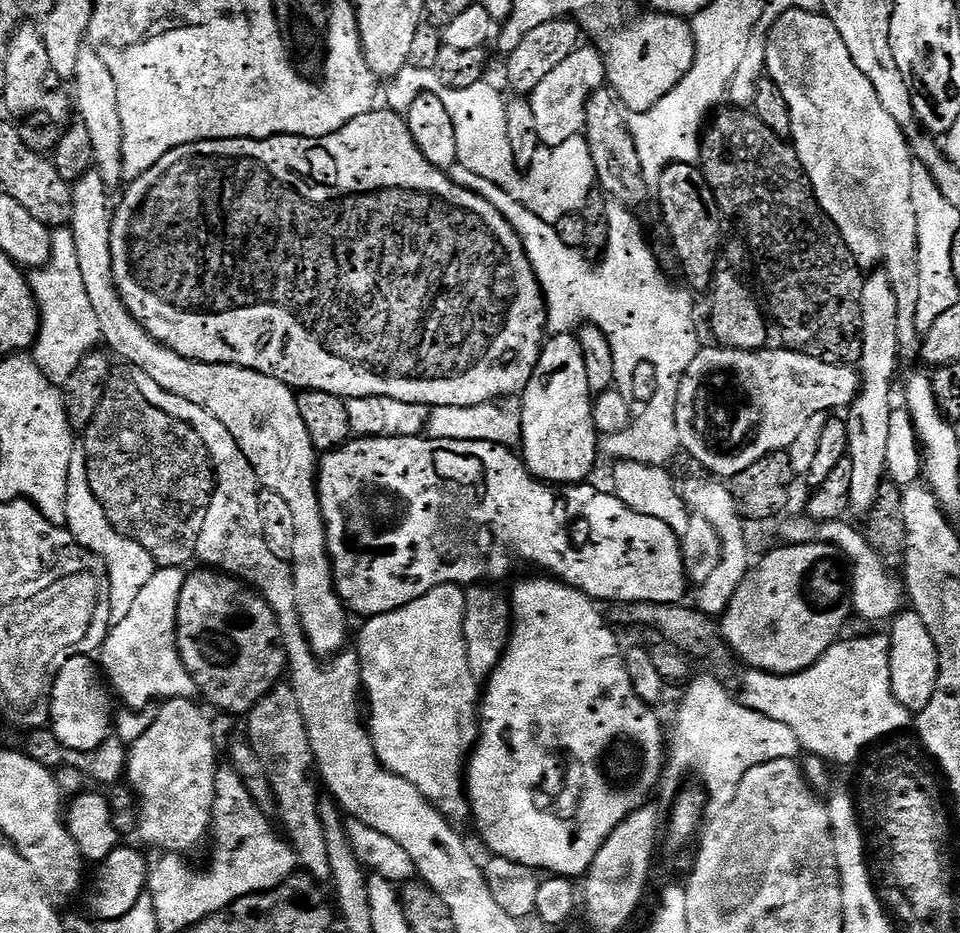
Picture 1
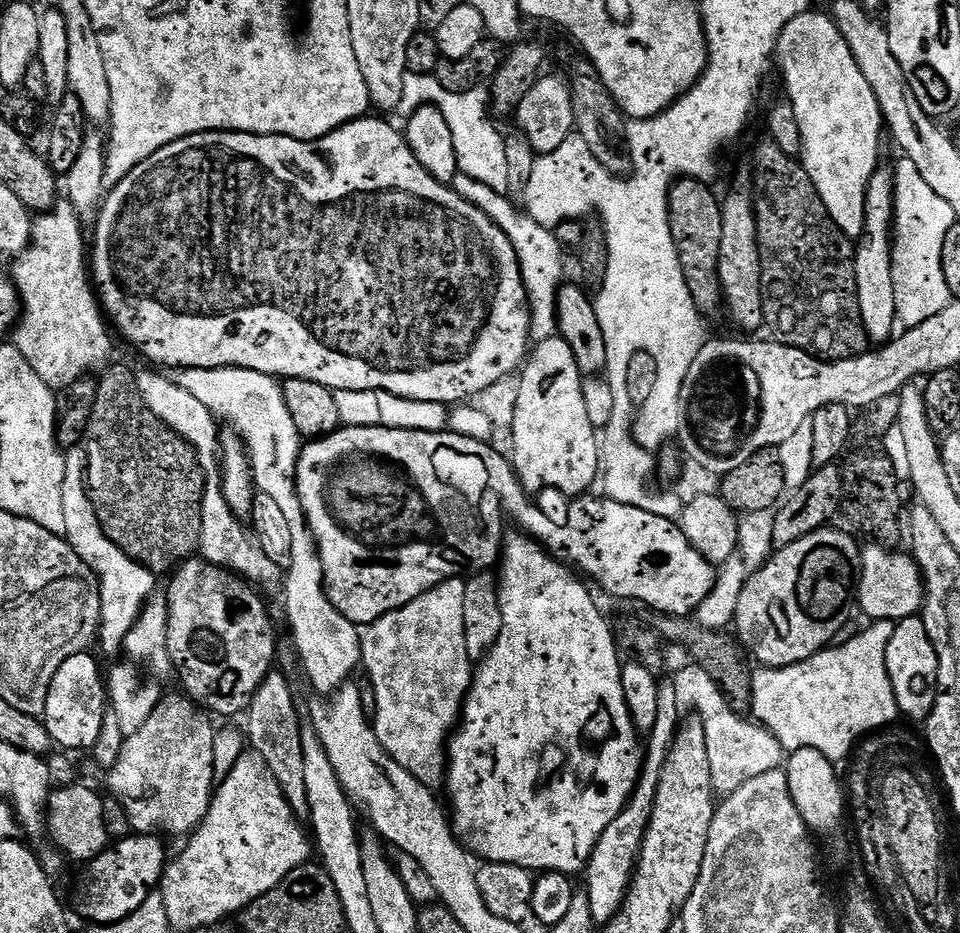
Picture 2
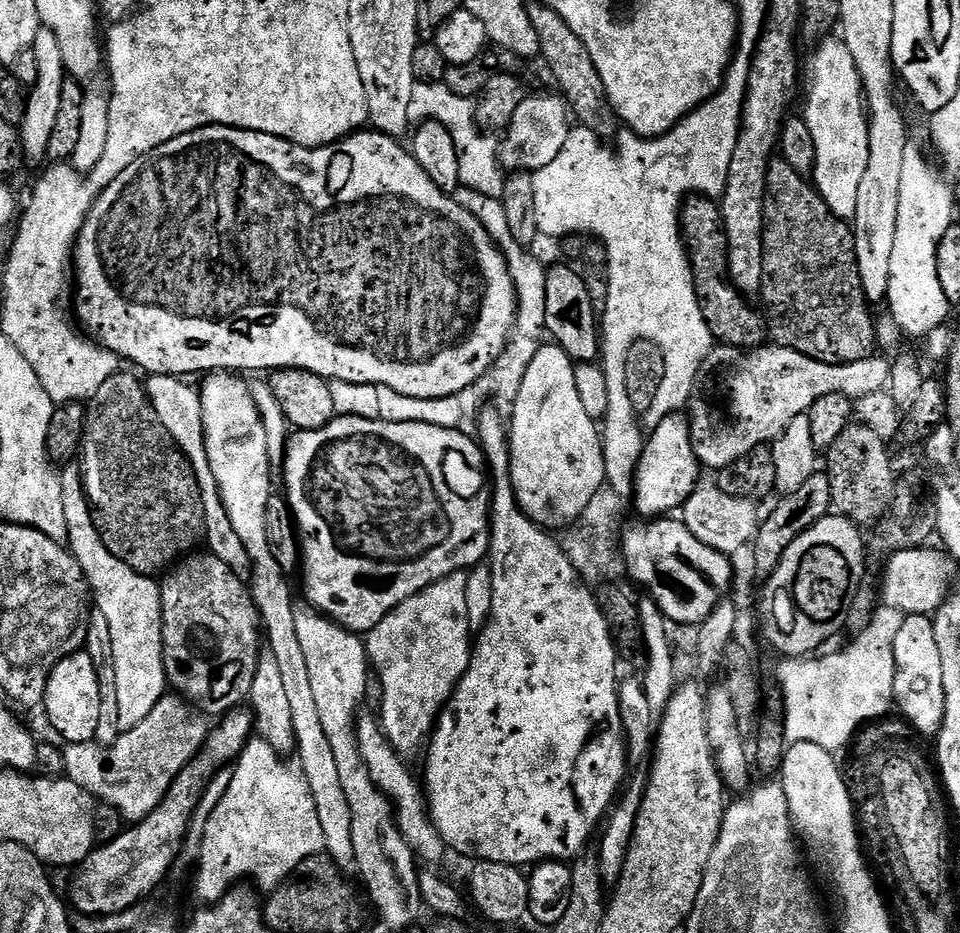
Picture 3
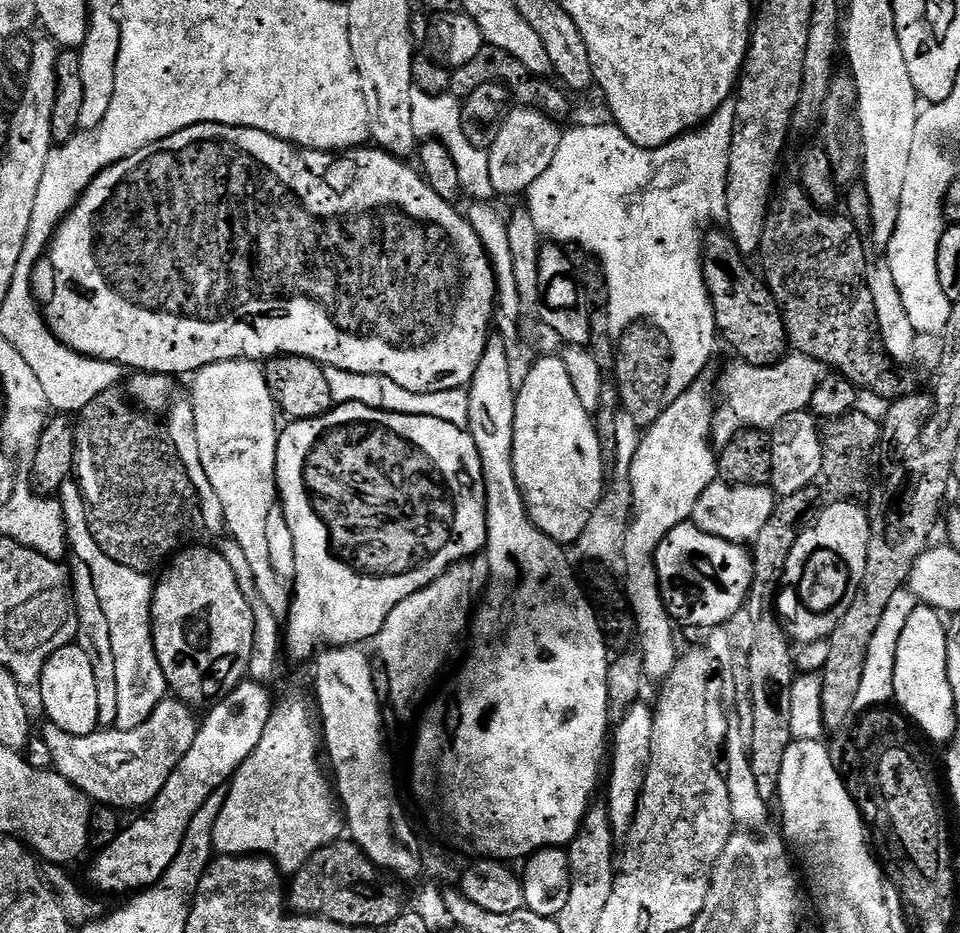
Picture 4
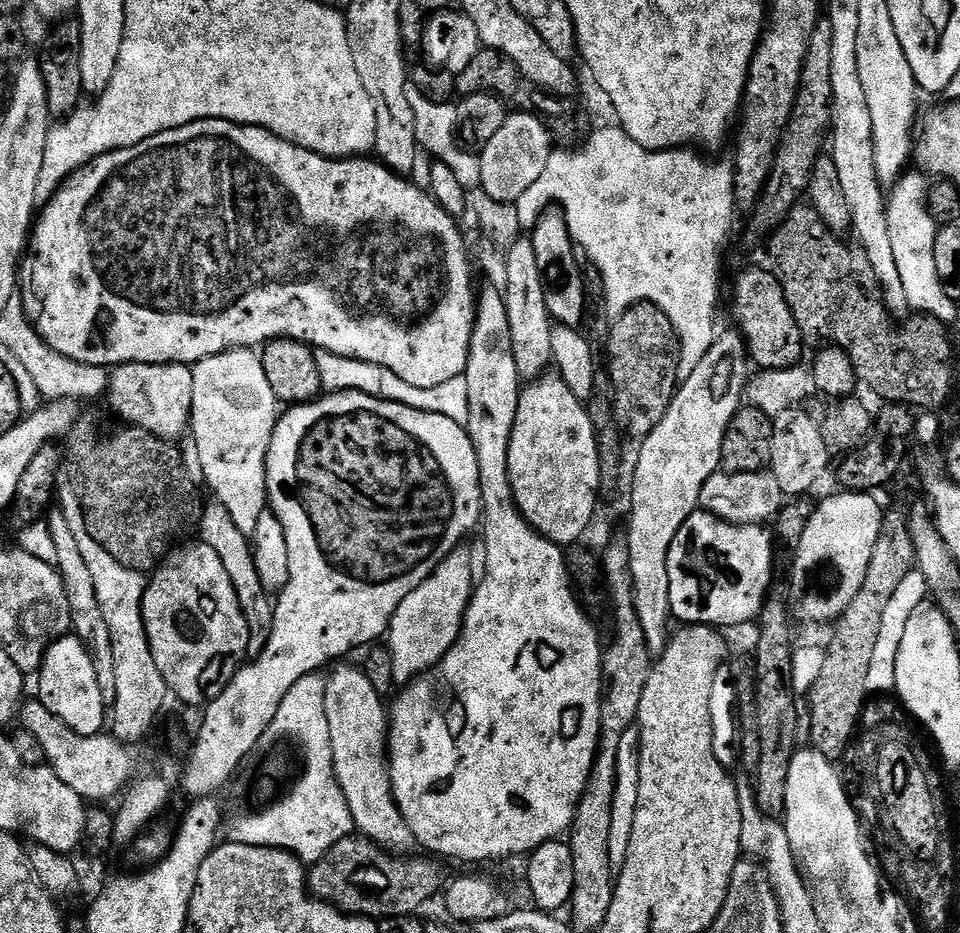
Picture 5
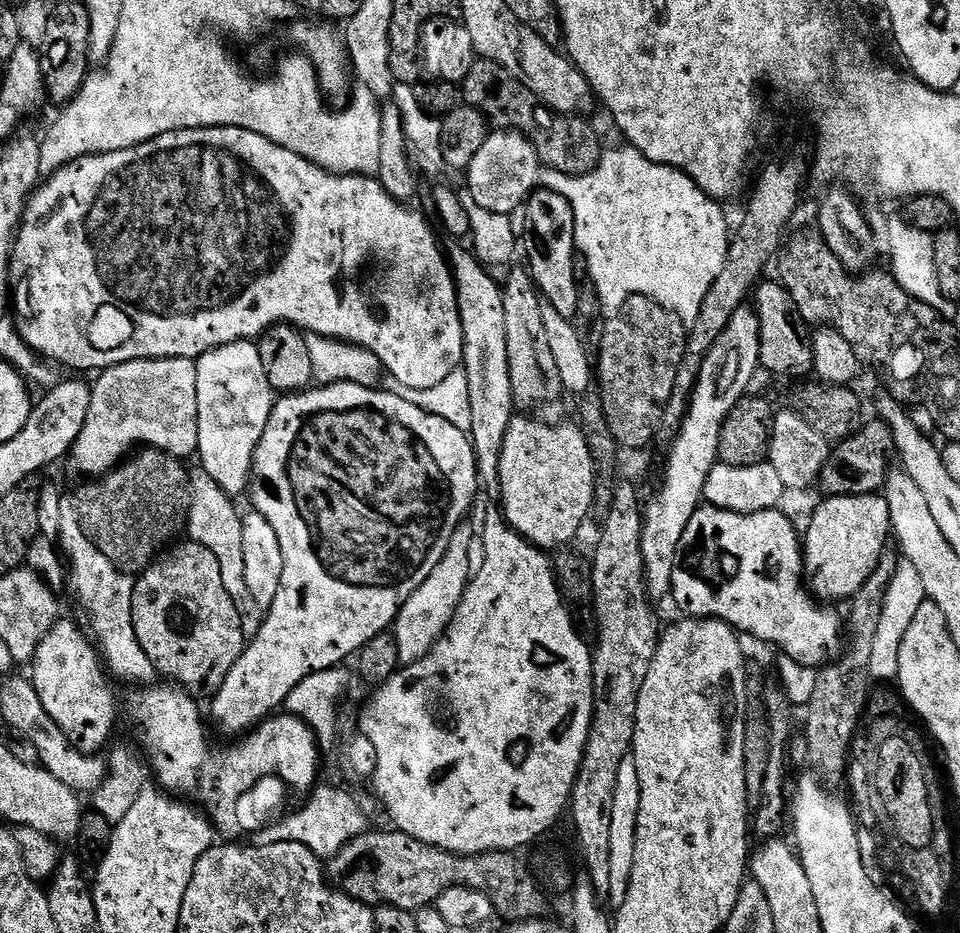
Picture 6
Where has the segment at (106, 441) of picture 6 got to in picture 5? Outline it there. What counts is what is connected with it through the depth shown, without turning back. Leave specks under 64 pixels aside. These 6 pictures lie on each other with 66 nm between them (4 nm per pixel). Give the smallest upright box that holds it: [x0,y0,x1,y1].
[106,364,193,442]

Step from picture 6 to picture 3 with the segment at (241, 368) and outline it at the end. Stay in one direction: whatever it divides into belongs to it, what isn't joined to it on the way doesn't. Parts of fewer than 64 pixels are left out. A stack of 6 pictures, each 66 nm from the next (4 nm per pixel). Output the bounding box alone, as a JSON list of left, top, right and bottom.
[198,372,355,870]

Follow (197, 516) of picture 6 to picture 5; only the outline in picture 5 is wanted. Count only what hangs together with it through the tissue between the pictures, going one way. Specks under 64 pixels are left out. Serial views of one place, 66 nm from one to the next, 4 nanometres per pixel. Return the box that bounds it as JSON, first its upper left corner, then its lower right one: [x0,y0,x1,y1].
[198,503,273,654]

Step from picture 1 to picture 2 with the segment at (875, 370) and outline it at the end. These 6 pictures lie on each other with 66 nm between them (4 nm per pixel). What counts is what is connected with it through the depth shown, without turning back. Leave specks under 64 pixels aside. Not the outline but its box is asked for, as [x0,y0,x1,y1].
[855,170,898,346]

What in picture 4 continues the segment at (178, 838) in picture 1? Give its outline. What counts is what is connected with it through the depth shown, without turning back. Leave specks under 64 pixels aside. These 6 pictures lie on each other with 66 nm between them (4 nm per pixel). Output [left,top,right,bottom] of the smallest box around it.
[42,698,198,810]

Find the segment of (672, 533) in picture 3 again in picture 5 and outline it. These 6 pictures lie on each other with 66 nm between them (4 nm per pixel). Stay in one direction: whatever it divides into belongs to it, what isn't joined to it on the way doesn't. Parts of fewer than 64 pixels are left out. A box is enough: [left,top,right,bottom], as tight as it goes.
[666,510,774,630]

